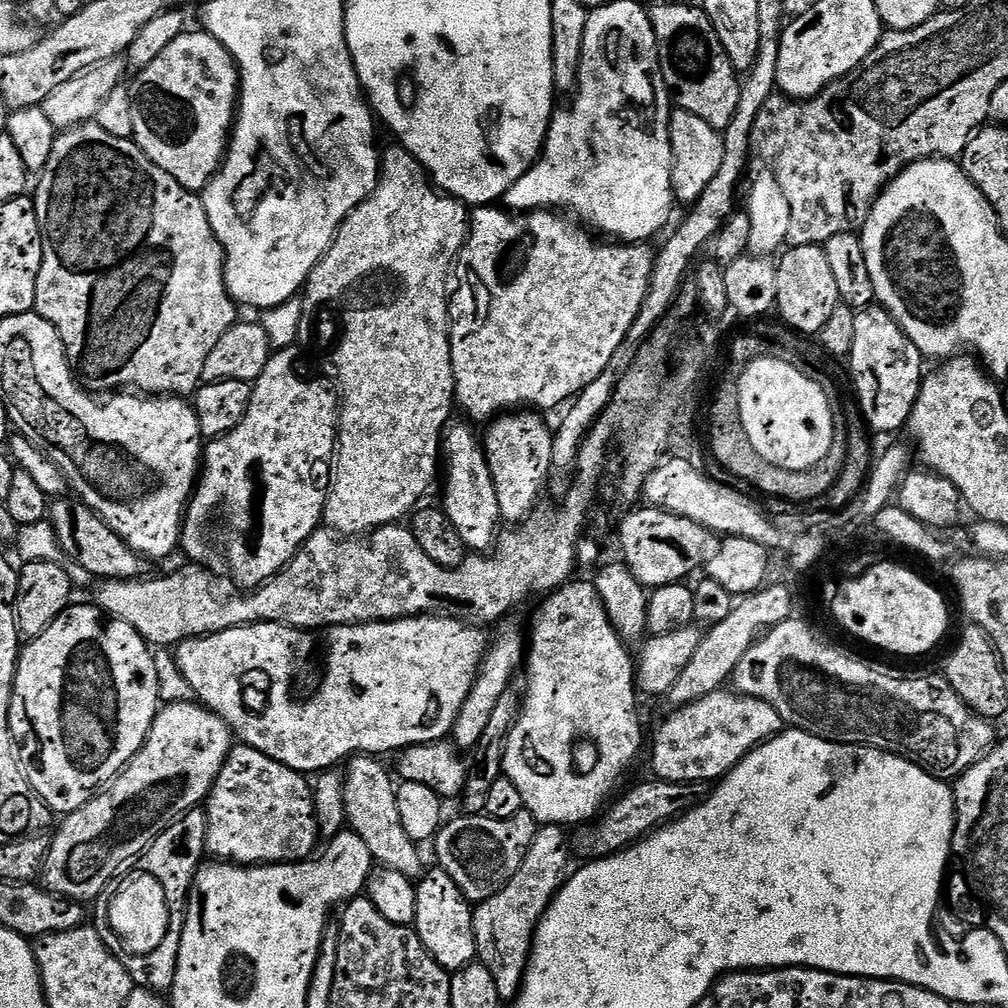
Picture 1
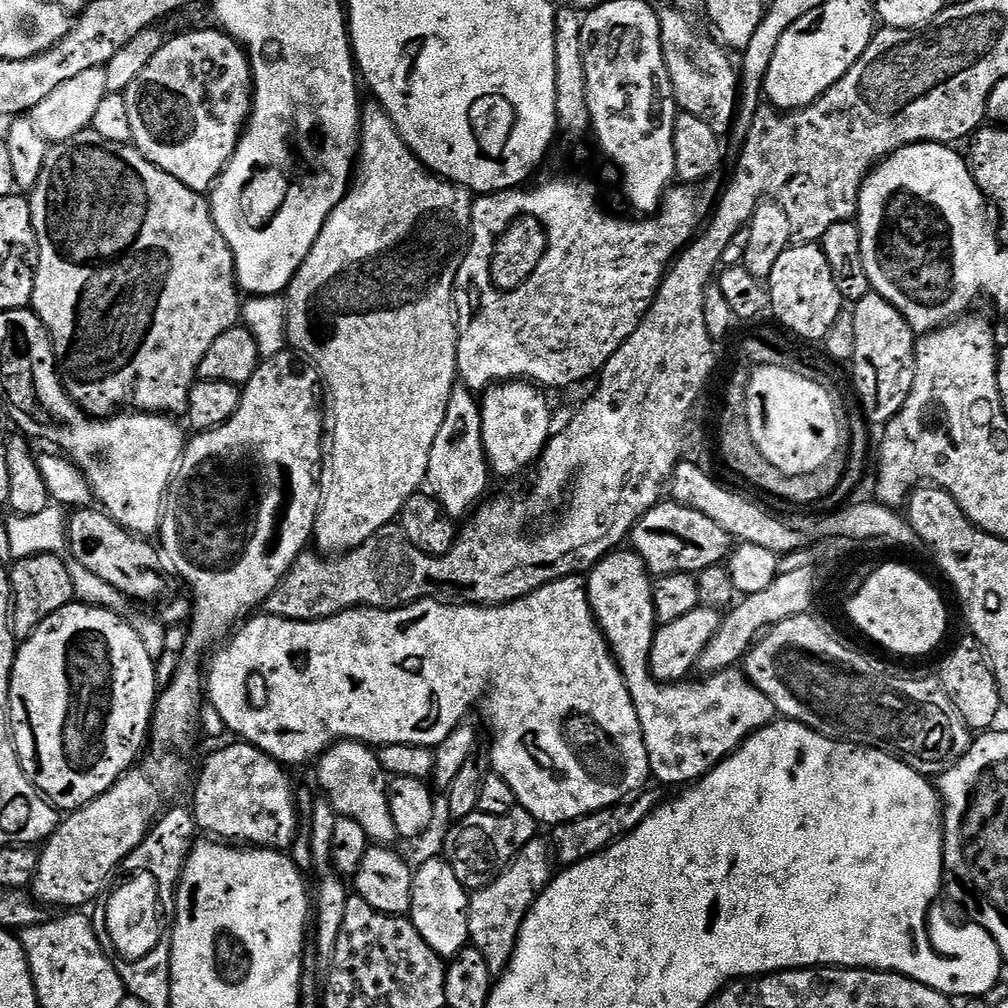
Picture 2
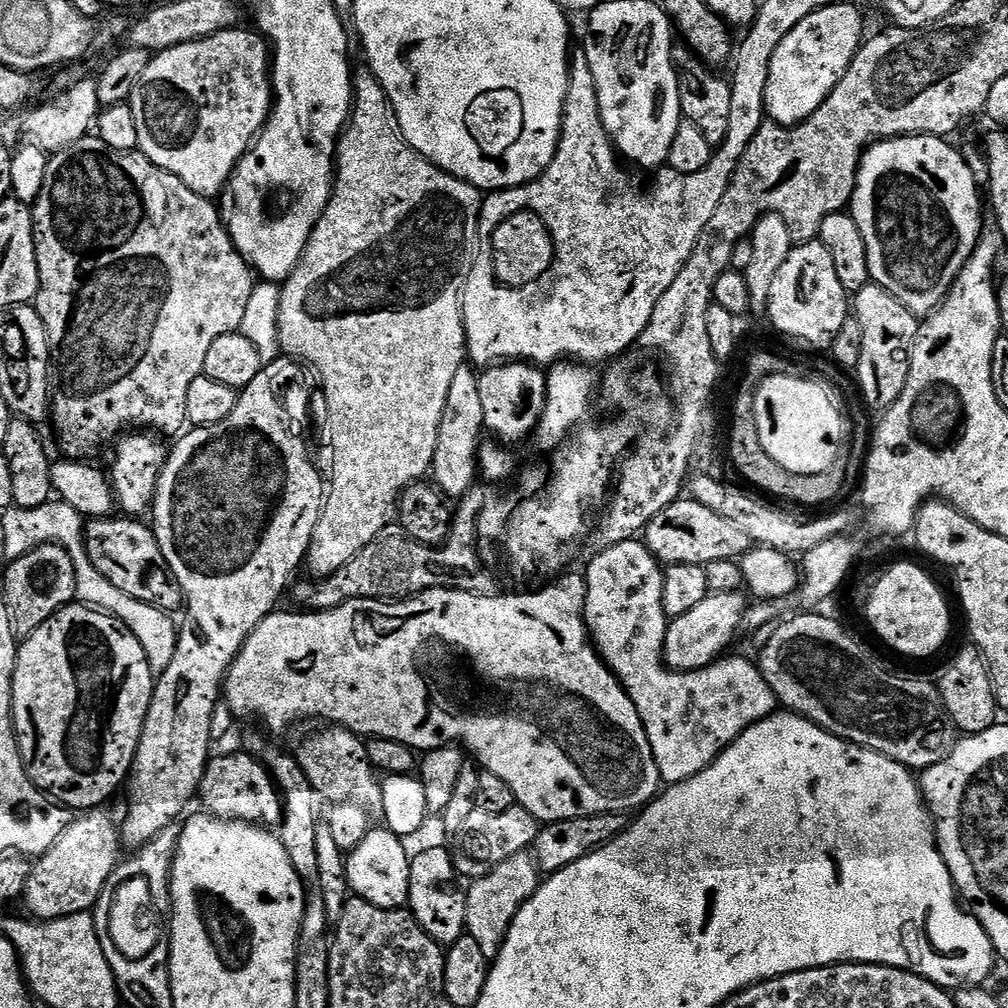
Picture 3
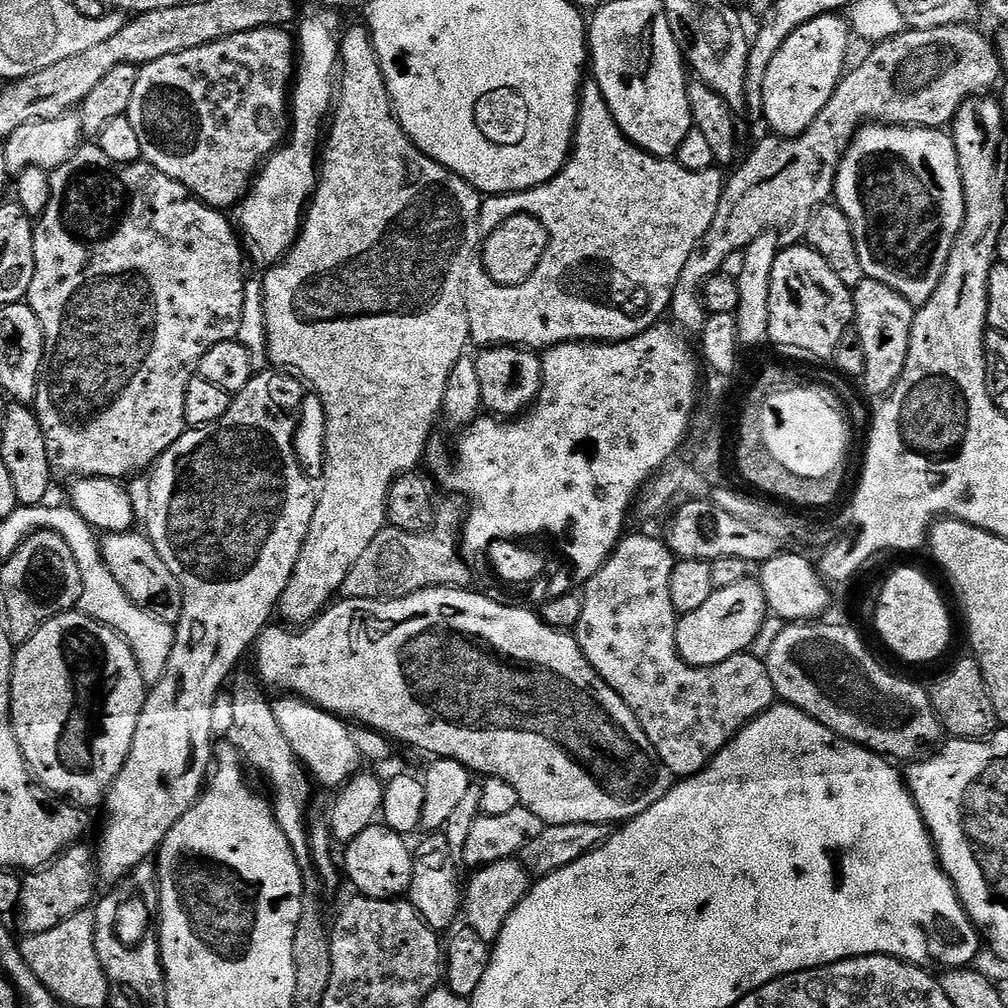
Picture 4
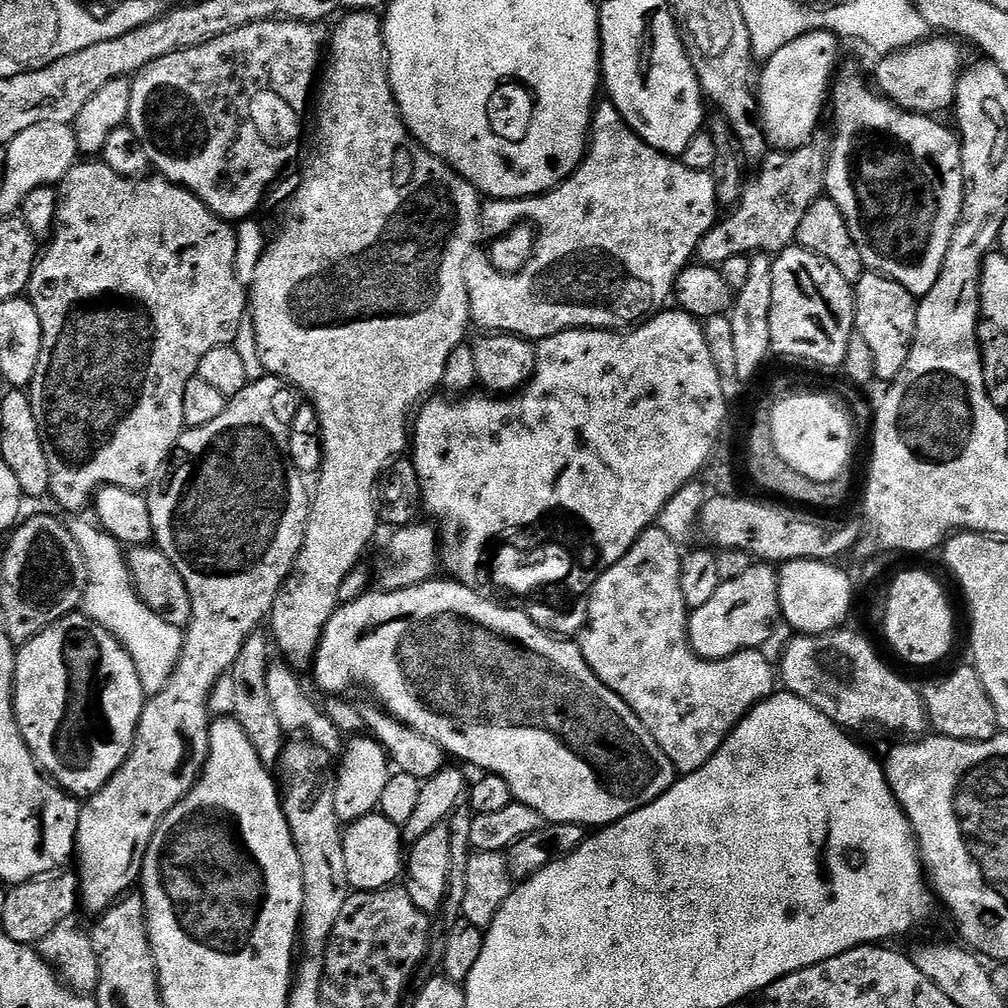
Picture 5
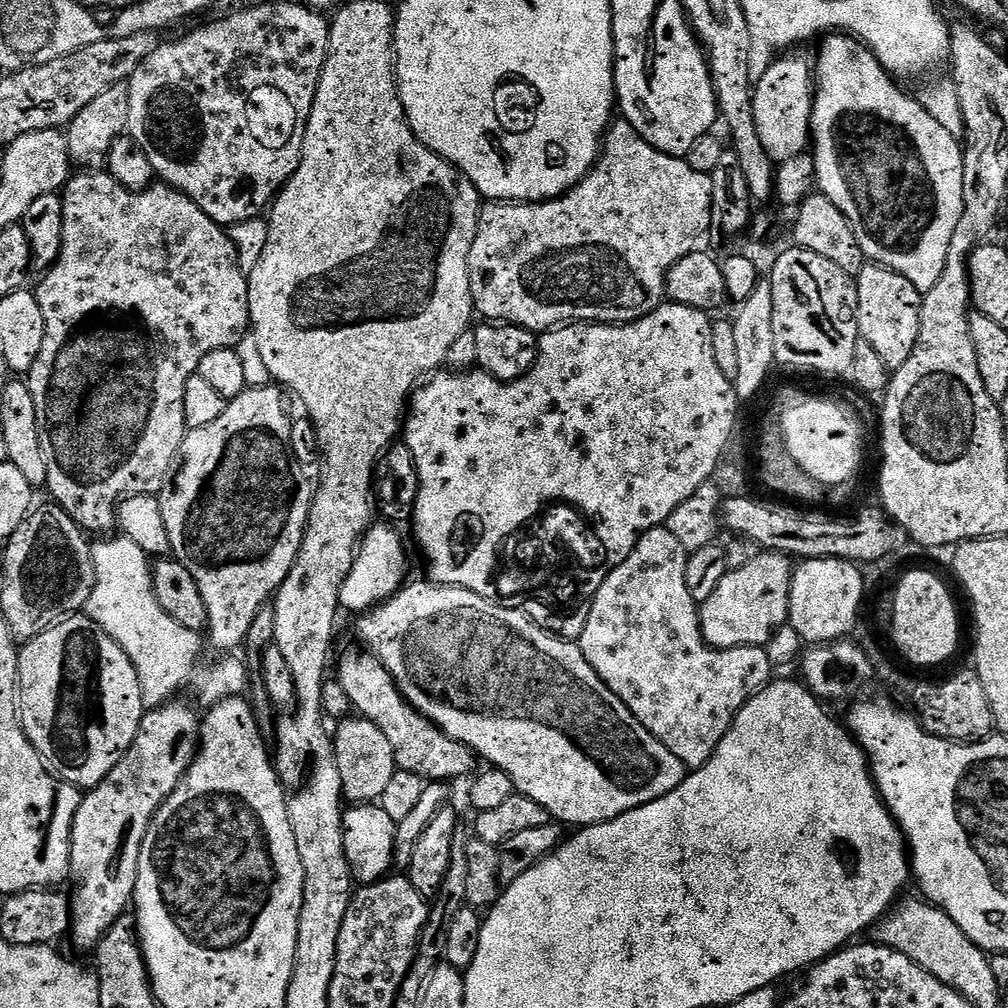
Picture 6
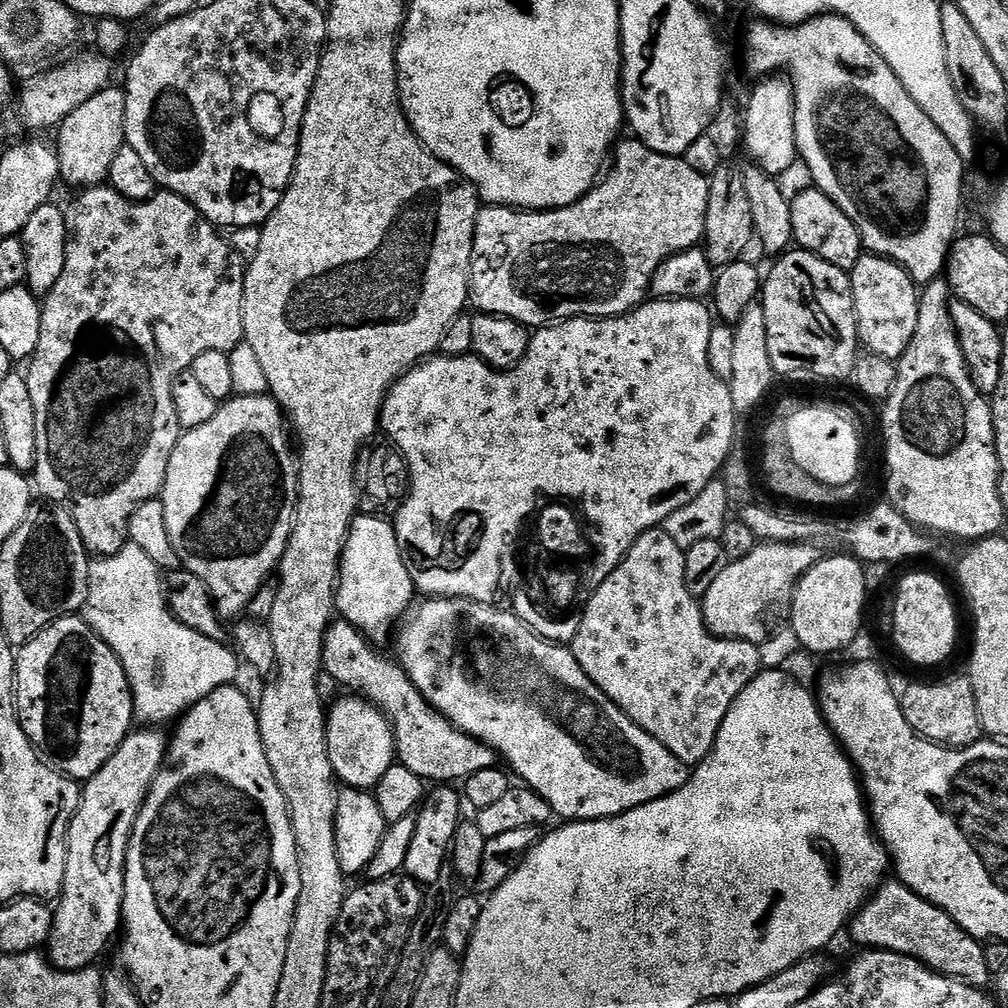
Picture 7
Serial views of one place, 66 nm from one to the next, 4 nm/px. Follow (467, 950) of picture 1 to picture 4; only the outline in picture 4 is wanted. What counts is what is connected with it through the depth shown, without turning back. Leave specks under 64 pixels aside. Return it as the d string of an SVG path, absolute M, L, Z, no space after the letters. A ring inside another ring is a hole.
M428 834L423 838L425 840L420 845L415 845L414 848L412 877L406 896L418 910L418 914L422 914L424 921L437 934L444 934L457 923L457 921L455 922L456 916L458 920L462 912L461 869L454 862L454 854L450 854L450 842L447 835Z

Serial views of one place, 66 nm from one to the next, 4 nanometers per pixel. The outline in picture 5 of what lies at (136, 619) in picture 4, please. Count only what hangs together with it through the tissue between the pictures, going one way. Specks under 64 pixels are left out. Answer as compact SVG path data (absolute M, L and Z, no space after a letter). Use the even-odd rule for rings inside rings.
M84 518L73 519L76 521L71 521L70 527L74 534L74 542L78 542L78 546L82 550L82 558L86 562L88 571L88 585L84 591L82 605L83 615L94 621L95 624L102 625L124 647L126 654L130 654L130 658L134 662L134 670L138 670L138 682L142 682L145 697L157 696L166 686L166 682L170 682L170 678L178 666L180 655L184 649L184 632L178 626L170 626L170 622L166 622L161 616L154 614L154 610L150 610L150 606L146 606L142 602L128 569L125 545L114 539L110 533L97 527L91 519L89 519L90 521L80 519Z

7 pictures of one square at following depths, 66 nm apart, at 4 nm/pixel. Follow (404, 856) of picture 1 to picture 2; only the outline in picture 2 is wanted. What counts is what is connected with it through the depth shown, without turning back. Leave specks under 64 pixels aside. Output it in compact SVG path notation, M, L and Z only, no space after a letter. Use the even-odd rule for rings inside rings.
M342 740L332 745L320 757L316 768L316 780L323 795L335 810L337 817L358 822L361 833L372 839L376 846L392 846L397 843L396 827L390 818L388 790L390 777L379 764L377 753L359 740Z

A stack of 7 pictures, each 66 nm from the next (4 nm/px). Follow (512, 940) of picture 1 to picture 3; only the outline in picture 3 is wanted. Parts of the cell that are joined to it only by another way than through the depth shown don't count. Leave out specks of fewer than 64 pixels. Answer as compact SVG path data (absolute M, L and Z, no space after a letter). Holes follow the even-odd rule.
M527 851L514 854L506 858L490 874L475 877L472 884L466 888L464 905L466 906L466 922L464 923L467 935L478 942L482 954L486 954L488 961L495 960L502 950L506 934L518 914L518 910L532 897L542 883L542 873L536 866L536 861Z

